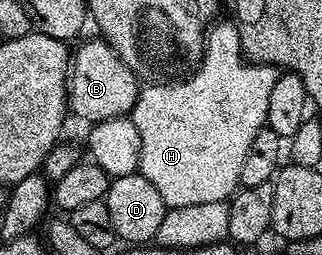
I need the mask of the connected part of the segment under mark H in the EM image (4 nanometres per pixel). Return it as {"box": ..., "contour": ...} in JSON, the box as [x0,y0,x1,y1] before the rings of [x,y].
{"box":[131,21,280,209],"contour":[[[218,21],[212,25],[206,33],[205,50],[201,57],[201,62],[197,69],[185,79],[176,82],[153,82],[144,85],[137,95],[136,104],[131,113],[131,119],[135,122],[136,129],[139,130],[140,136],[140,164],[139,172],[153,184],[157,189],[161,198],[163,198],[168,209],[182,208],[183,206],[203,205],[206,202],[228,201],[235,191],[238,189],[241,180],[244,155],[247,154],[248,147],[251,146],[252,139],[261,128],[266,127],[268,120],[267,108],[270,106],[271,91],[275,88],[275,82],[278,81],[280,71],[267,64],[254,64],[245,60],[244,52],[241,48],[242,35],[239,34],[240,29],[234,23]]]}

